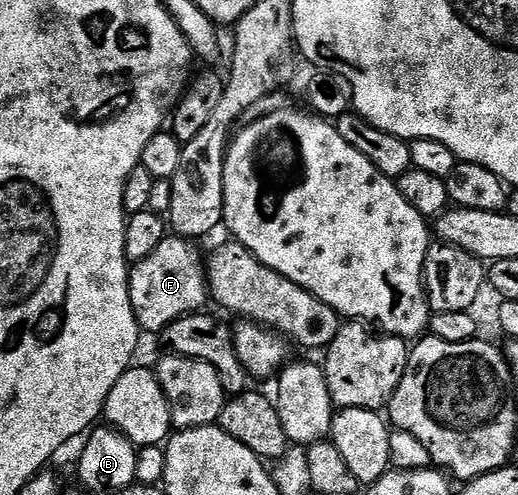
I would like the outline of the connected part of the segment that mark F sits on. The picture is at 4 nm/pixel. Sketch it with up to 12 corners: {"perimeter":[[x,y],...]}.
{"perimeter":[[175,234],[131,265],[145,333],[209,303],[206,260]]}

